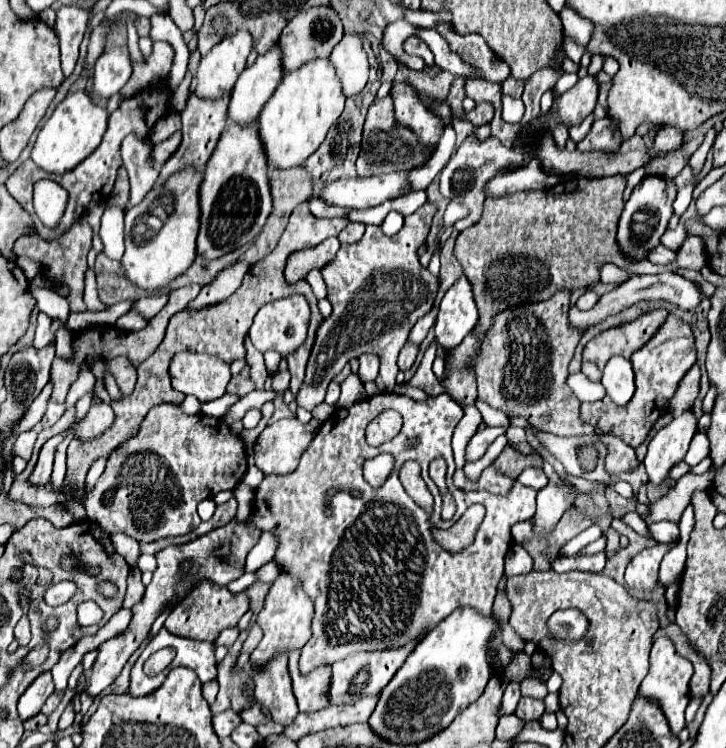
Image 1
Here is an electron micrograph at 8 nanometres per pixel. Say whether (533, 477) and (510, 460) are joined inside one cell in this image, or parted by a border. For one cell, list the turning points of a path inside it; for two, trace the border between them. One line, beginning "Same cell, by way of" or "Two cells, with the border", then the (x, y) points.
Two cells, with the border (516, 479), (526, 468), (542, 468)

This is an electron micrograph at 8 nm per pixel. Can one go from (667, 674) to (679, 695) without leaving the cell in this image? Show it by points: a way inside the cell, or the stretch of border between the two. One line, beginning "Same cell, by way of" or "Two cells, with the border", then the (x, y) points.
Same cell, by way of (664, 685)

